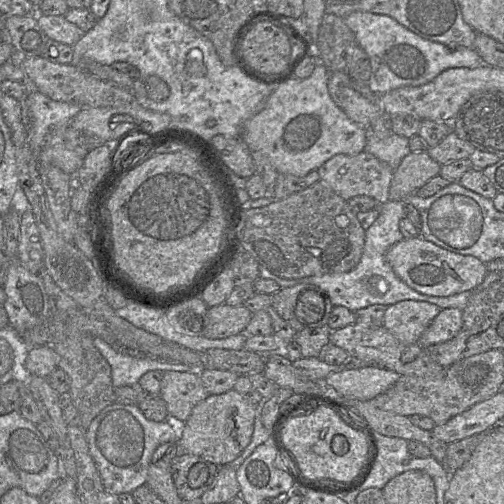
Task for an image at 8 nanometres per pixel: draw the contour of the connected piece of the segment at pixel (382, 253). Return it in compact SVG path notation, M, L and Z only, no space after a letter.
M389 200L383 204L379 204L378 207L378 218L365 231L365 244L361 260L351 271L324 274L321 276L308 276L297 279L284 279L274 275L259 264L260 278L274 280L281 288L303 283L316 285L328 294L333 306L344 306L350 311L355 312L374 304L390 306L404 300L425 301L434 304L441 309L458 308L464 310L473 295L488 288L501 277L503 272L488 272L484 280L475 288L445 297L424 295L415 291L395 274L386 259L387 251L395 243L404 239L399 224L400 220L405 217L405 202Z

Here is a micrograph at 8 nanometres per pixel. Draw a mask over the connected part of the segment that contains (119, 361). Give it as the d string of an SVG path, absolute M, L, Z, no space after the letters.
M99 337L94 338L94 345L111 366L112 383L114 388L138 385L140 378L148 371L193 371L191 366L185 364L170 364L149 358L136 358L128 354L118 352Z

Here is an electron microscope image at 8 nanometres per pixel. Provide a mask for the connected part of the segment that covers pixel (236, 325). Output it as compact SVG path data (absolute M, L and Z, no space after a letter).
M223 303L208 307L202 335L210 339L223 339L244 333L251 316L252 313L244 305Z

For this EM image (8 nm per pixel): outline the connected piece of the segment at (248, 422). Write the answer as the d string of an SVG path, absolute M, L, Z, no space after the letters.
M234 389L209 395L192 409L183 424L177 424L181 451L200 456L219 467L230 464L250 443L259 407L249 403Z

